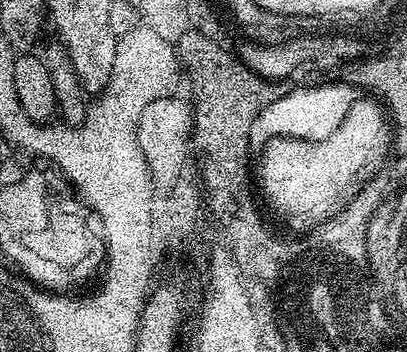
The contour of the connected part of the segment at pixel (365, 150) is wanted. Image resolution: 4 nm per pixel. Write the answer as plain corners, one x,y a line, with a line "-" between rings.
360,98
347,111
343,122
322,140
283,136
269,141
259,156
263,196
271,199
284,216
293,216
293,220
301,220
301,224
324,223
331,219
353,196
353,176
361,172
361,164
369,160
369,152
385,140
385,126
389,120
386,109
378,104

